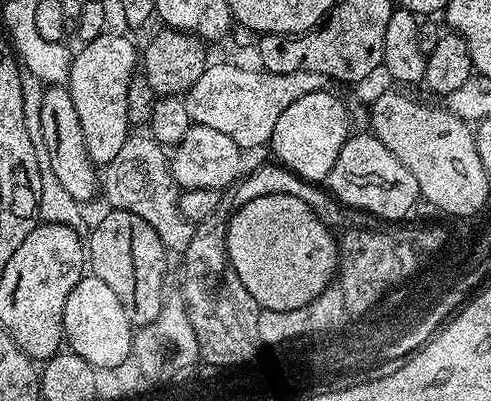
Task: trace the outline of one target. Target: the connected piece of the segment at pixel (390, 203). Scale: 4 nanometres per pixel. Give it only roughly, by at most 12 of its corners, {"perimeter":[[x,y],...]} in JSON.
{"perimeter":[[373,133],[346,138],[328,178],[341,204],[386,221],[420,201]]}

